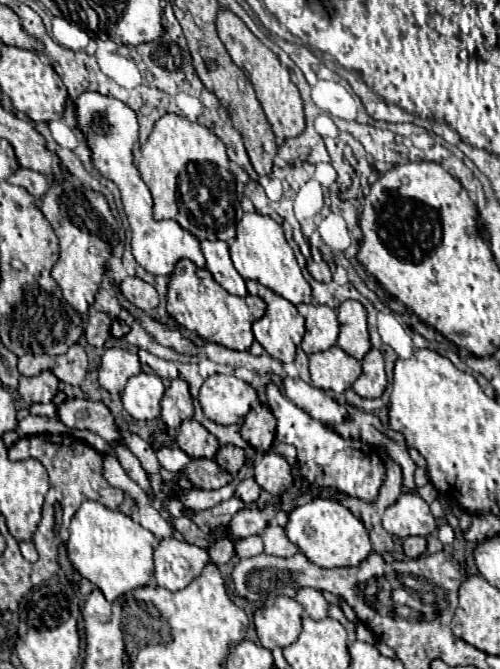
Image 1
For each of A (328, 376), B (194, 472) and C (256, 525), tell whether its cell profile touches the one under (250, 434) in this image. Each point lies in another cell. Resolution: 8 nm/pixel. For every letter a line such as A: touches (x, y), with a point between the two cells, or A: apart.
A: apart
B: apart
C: apart

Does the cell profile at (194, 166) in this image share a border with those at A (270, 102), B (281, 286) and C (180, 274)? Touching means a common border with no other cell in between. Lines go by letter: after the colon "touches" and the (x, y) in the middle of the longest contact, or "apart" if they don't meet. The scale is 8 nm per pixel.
A: apart
B: touches (236, 228)
C: apart

